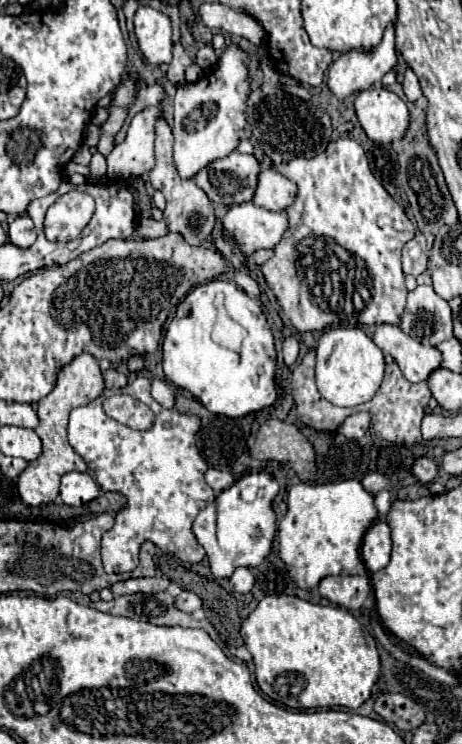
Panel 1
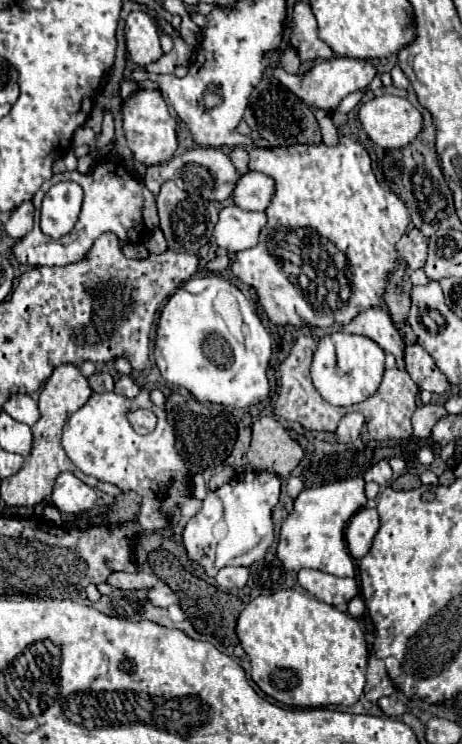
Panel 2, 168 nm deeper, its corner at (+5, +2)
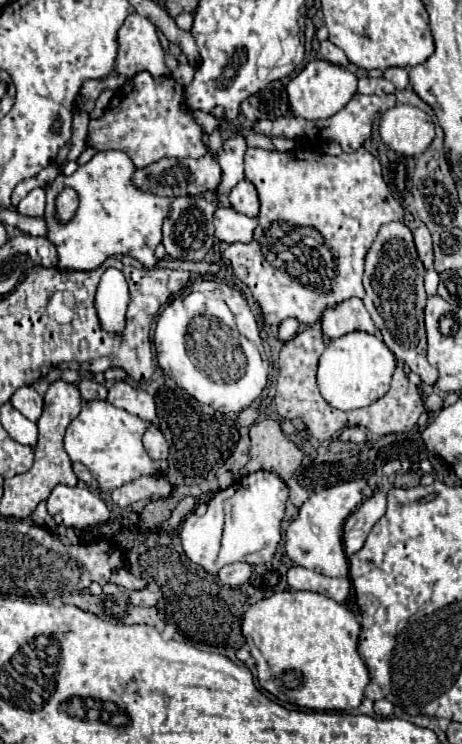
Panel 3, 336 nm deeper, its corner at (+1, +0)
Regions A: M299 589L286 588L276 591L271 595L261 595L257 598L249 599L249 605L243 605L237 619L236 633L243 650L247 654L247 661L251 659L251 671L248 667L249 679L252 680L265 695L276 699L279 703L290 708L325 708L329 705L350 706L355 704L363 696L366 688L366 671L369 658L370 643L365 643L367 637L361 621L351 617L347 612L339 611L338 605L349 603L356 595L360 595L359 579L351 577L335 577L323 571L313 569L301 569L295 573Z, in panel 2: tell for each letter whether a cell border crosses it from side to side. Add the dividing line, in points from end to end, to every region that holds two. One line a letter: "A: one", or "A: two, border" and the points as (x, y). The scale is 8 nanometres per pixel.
A: two, border (299, 589), (332, 604), (336, 608)

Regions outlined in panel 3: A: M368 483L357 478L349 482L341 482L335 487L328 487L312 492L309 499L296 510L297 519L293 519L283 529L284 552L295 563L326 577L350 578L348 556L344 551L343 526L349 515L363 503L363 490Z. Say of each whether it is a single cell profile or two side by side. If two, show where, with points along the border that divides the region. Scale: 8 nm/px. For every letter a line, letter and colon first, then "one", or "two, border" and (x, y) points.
A: one

